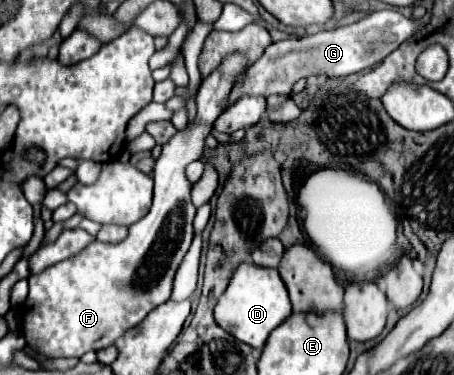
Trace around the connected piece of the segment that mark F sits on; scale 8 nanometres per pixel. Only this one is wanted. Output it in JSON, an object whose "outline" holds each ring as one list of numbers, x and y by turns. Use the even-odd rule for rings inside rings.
{"outline":[[238,54,228,56,216,72,212,72,208,78,202,80,202,86,196,94,198,112,196,112,194,122,188,124,184,130,178,130,172,136,172,140,162,146,162,154,156,160,154,174,152,174,152,178,154,178,152,208,142,220,138,220,130,226,130,232,122,242,118,242,118,244,94,242,80,254,76,254,68,260,62,260,50,268,46,268,44,272,30,274,30,278,28,278,30,294,28,294,26,302,22,304,22,334,34,350,44,354,46,358,82,358,90,350,94,350,94,352,104,350,108,346,114,346,114,342,118,338,122,338,126,334,126,330,138,326,148,316,150,310,154,310,156,306,164,304,170,298,178,264,186,256,186,252,192,244,192,234,194,234,192,220,194,220,196,208,190,200,192,184,186,178,186,166,202,156,204,144,206,144,206,138,210,136,214,120,228,106,228,96,230,96,230,88,234,84,234,74,242,66,244,66,244,56,238,56]]}

